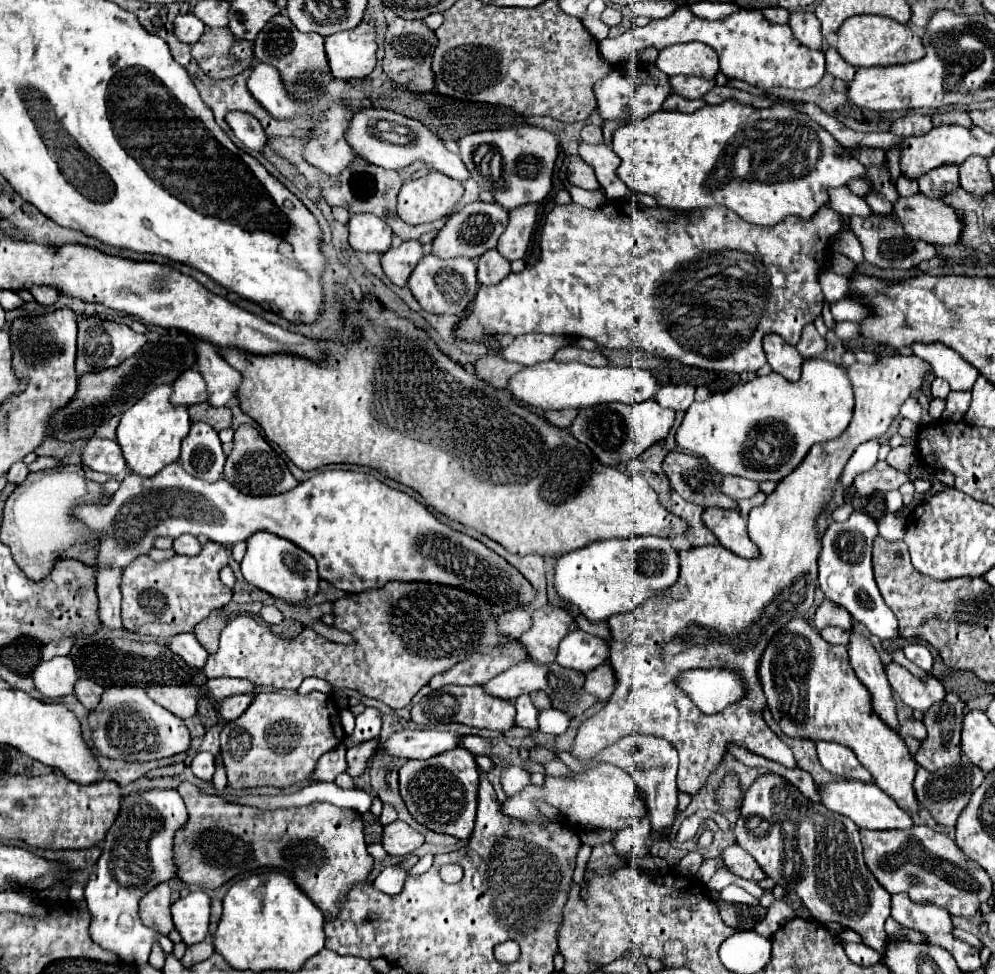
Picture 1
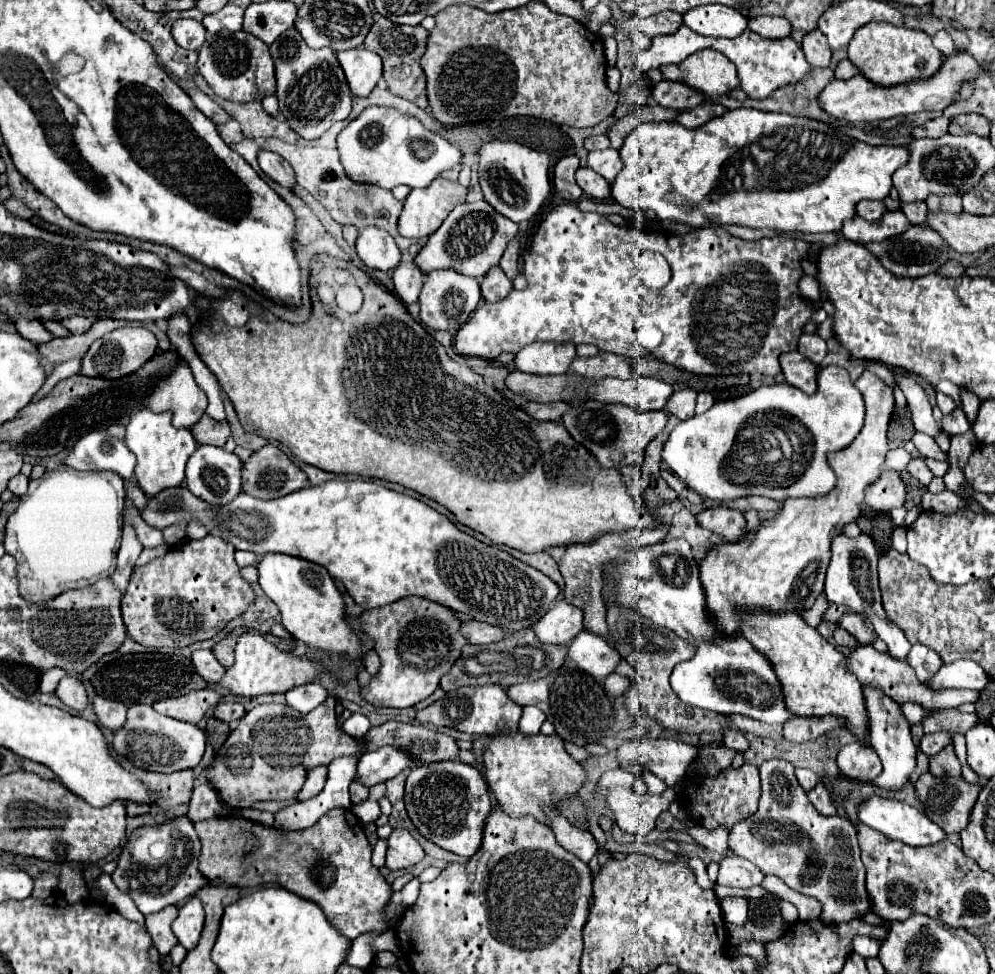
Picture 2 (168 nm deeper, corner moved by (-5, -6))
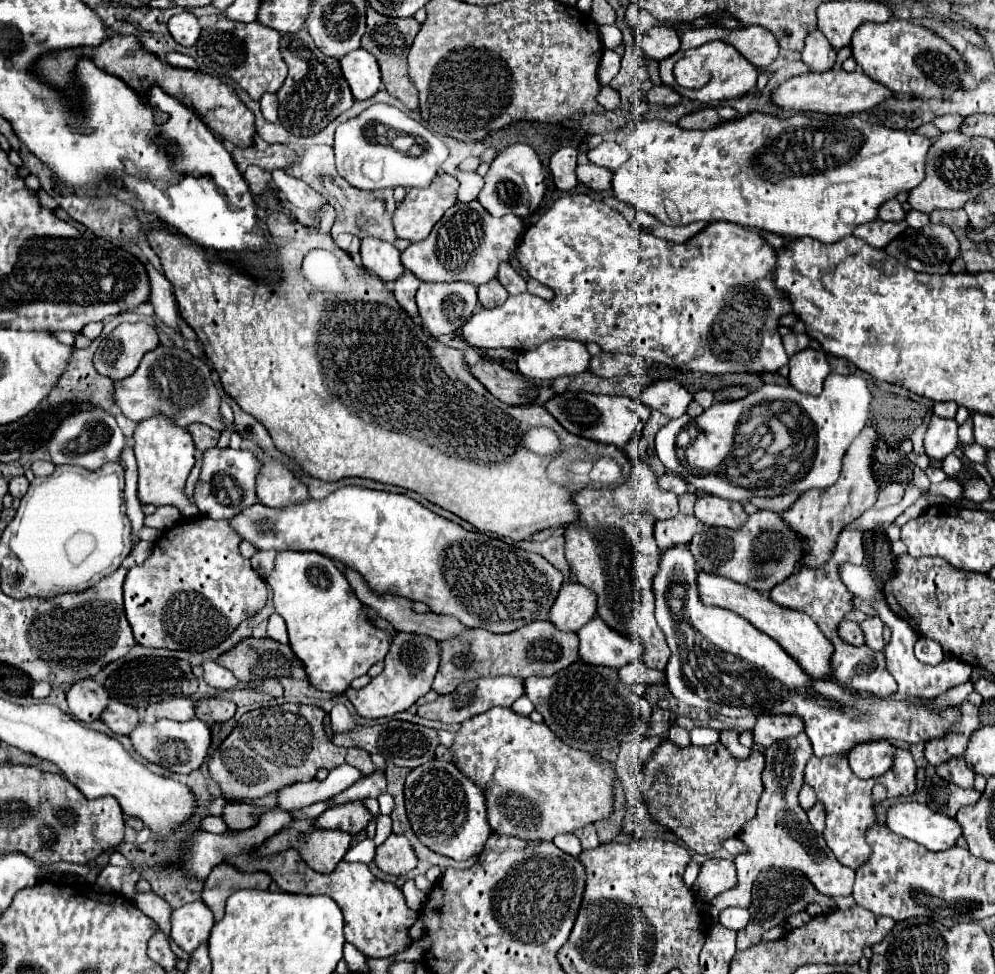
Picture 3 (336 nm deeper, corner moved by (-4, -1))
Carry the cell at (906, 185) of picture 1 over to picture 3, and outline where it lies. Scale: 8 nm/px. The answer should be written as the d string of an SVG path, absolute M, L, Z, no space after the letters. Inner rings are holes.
M912 209L912 211L906 215L906 221L908 221L910 227L914 227L914 229L922 229L924 225L930 223L930 217L928 217L926 213L918 213L918 211Z

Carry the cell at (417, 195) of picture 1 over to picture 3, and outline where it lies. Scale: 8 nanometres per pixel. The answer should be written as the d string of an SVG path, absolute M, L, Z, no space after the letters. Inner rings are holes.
M438 173L432 179L432 183L424 189L418 189L418 187L408 189L404 201L396 207L394 217L392 217L396 237L408 239L410 243L418 243L418 241L426 239L430 235L432 227L440 221L440 217L456 203L456 193L458 193L458 181L456 181L456 177L446 175L446 173Z

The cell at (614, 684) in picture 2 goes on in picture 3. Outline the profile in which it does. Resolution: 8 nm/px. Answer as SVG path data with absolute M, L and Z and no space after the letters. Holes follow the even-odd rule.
M640 659L624 665L622 669L618 669L618 673L620 673L620 677L622 677L622 681L624 681L626 685L642 683L642 685L646 685L646 687L656 685L658 681L662 683L662 677L666 677L666 675L662 675L662 671L646 667L644 661L640 661Z

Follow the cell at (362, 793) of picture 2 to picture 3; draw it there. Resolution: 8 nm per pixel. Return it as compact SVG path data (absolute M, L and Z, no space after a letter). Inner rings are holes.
M354 801L354 803L336 805L328 811L324 811L316 819L316 825L324 827L324 829L340 829L350 835L356 835L356 833L362 833L372 819L374 817L368 813L368 809L362 805L362 801Z

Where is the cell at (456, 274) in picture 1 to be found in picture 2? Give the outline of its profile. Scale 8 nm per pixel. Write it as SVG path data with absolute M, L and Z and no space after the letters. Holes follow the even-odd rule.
M433 270L427 274L423 290L419 294L421 322L429 328L447 330L455 334L463 326L463 322L467 322L471 312L477 308L479 300L481 300L481 290L475 278L459 274L455 270Z

